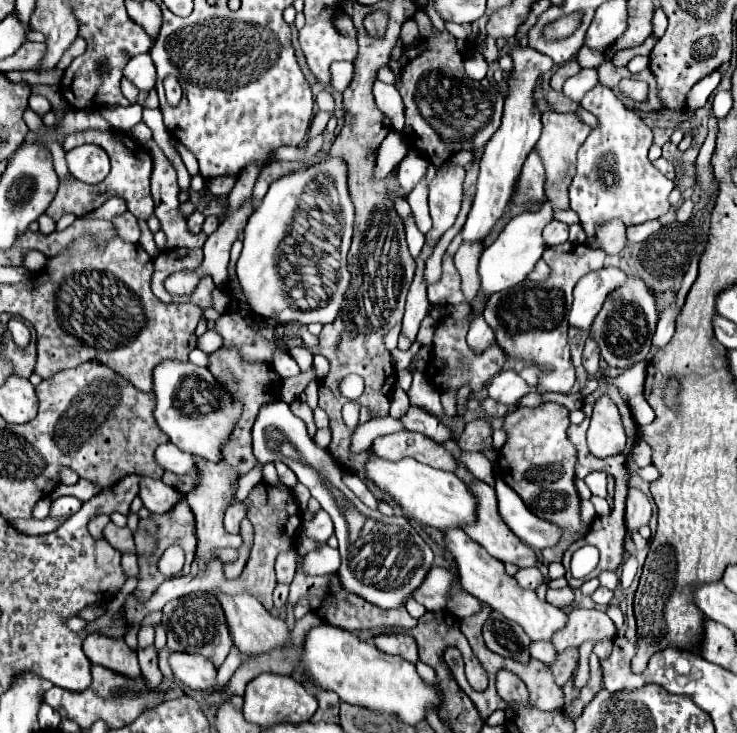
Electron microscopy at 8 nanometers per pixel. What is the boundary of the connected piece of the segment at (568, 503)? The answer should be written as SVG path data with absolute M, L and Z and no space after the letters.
M547 402L537 408L517 408L505 416L503 430L507 432L507 442L499 450L501 478L523 498L533 514L563 528L561 542L543 550L547 562L561 562L563 552L575 542L577 530L585 528L579 518L581 500L573 484L577 454L565 434L567 428L569 410L557 402Z

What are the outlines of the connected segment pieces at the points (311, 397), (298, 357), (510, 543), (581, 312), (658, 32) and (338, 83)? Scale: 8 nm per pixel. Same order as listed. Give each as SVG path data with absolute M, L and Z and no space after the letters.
M316 380L311 381L307 388L305 388L305 394L307 394L307 404L309 404L309 407L312 410L318 407L318 390L319 383L316 383Z
M295 346L295 348L289 350L289 354L291 354L293 360L299 364L301 372L305 372L305 370L311 368L311 364L313 364L313 354L311 354L311 350L307 350L307 348L303 348L303 346Z
M475 480L471 486L471 492L477 498L477 522L465 528L465 534L473 540L479 542L479 546L483 546L493 558L497 558L499 562L513 562L519 568L529 568L529 566L537 566L537 554L533 548L529 548L527 544L523 544L519 538L515 538L515 534L507 528L507 524L503 522L503 518L499 516L497 510L497 498L495 498L495 490L489 484L483 484L481 480Z
M603 268L597 272L585 274L577 286L573 288L573 308L569 312L569 324L589 330L595 316L599 314L605 298L623 286L627 280L627 274L621 268Z
M659 8L659 10L655 10L655 16L653 16L653 34L657 38L661 38L665 34L665 28L667 28L667 16Z
M333 62L331 64L331 86L333 92L343 92L353 78L353 62Z

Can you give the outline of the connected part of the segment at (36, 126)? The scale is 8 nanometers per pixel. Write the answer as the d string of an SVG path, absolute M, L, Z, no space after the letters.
M27 106L27 110L23 112L23 118L25 118L25 122L27 122L27 126L29 126L29 130L33 130L33 132L39 132L39 130L43 130L43 120Z

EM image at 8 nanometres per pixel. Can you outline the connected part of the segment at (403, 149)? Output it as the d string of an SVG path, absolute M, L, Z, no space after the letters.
M391 132L383 142L381 142L381 150L379 150L379 160L375 166L375 176L373 180L383 180L387 174L393 172L395 164L399 164L407 154L407 144L403 134L399 132Z

